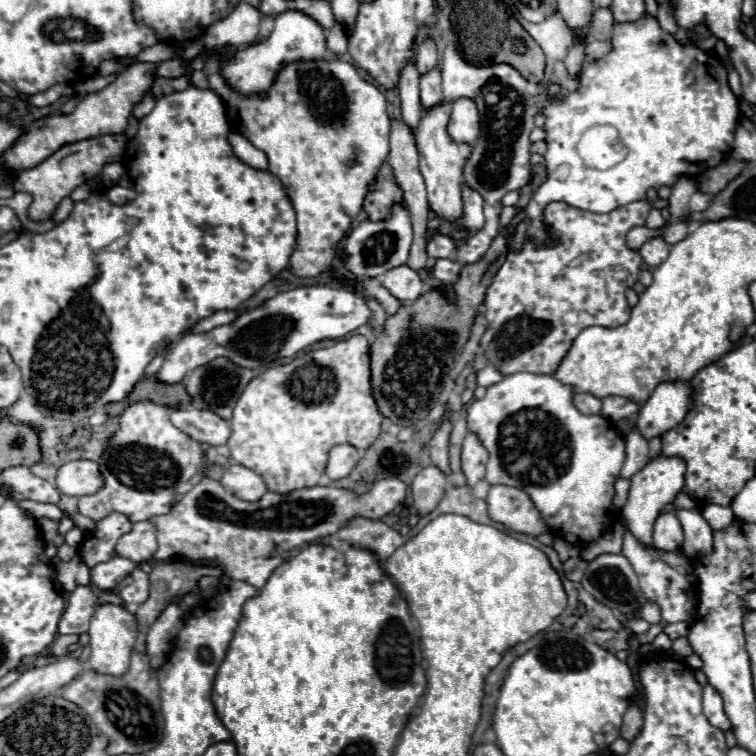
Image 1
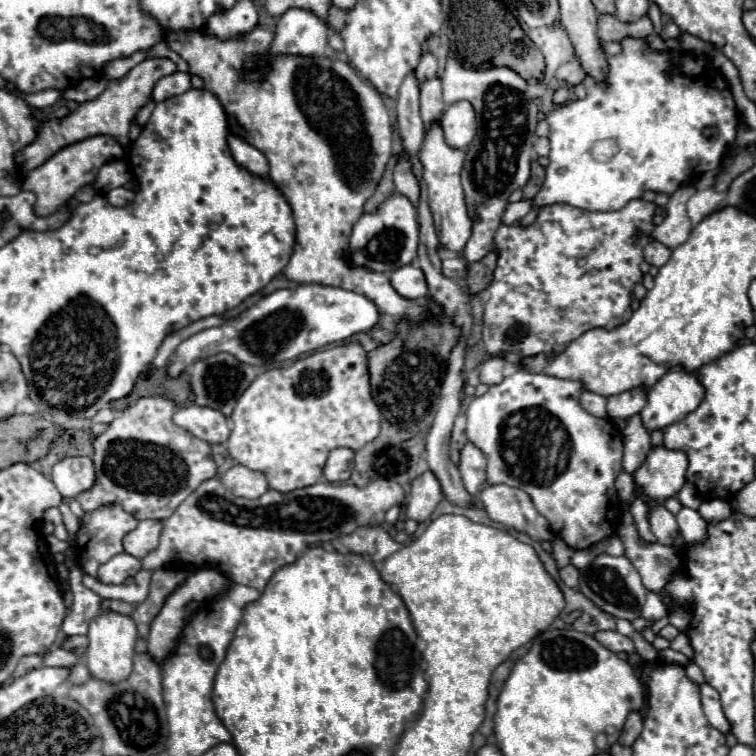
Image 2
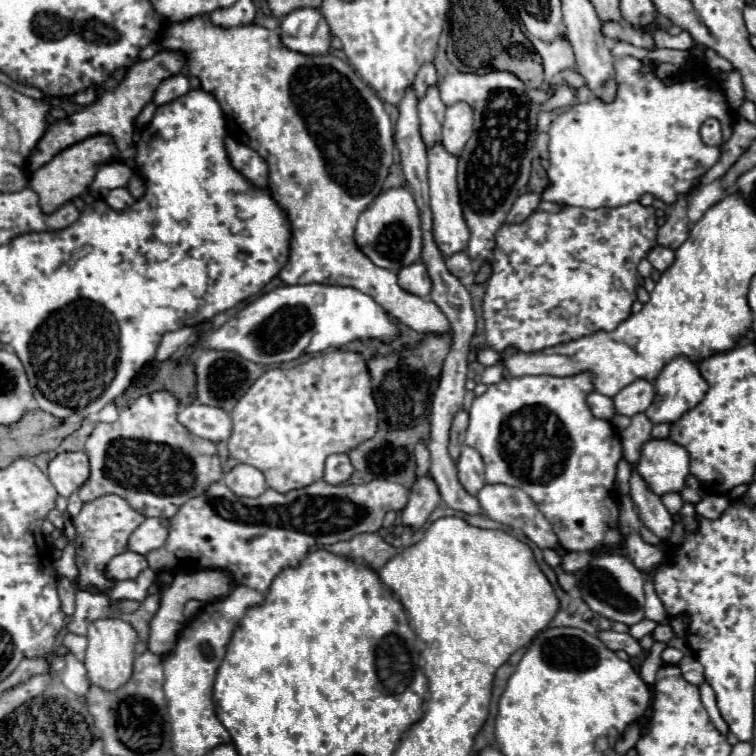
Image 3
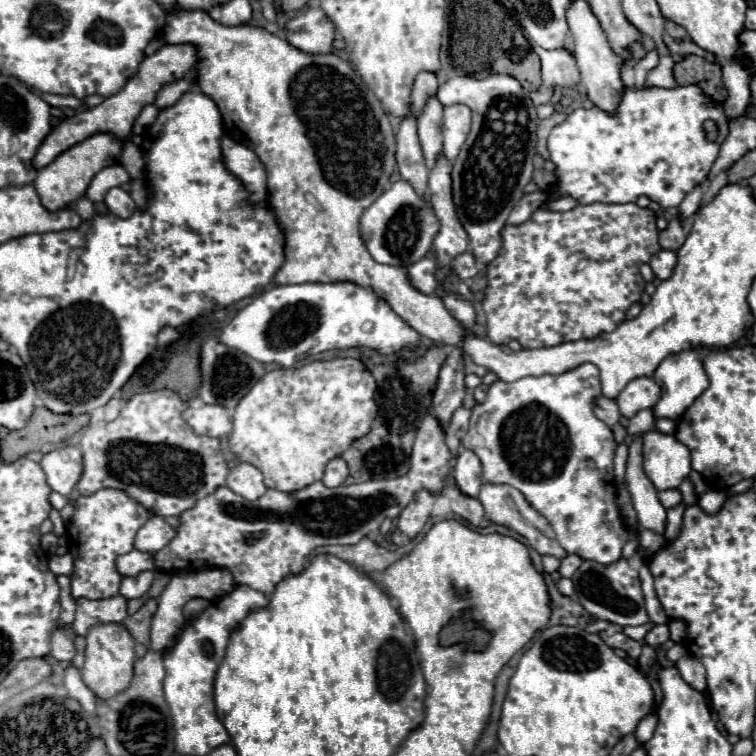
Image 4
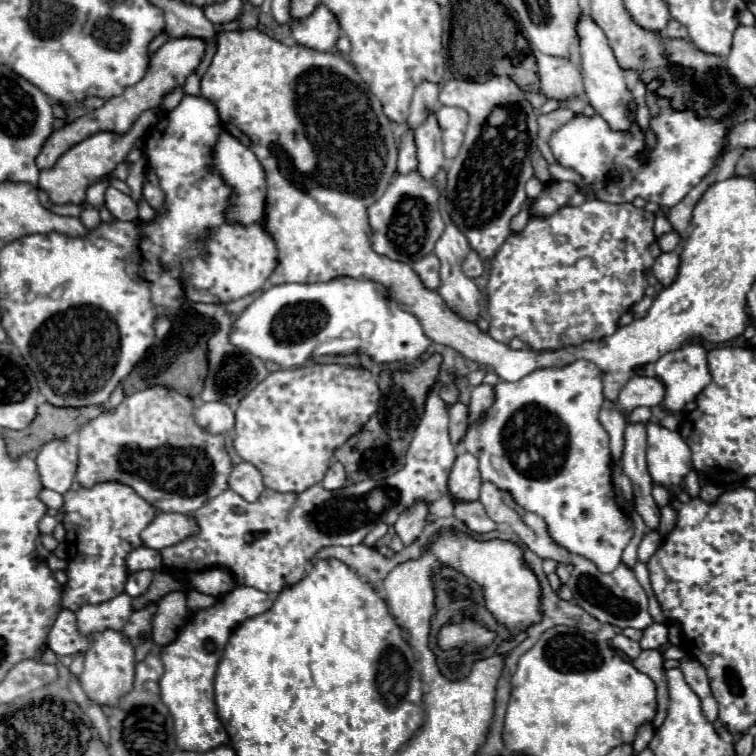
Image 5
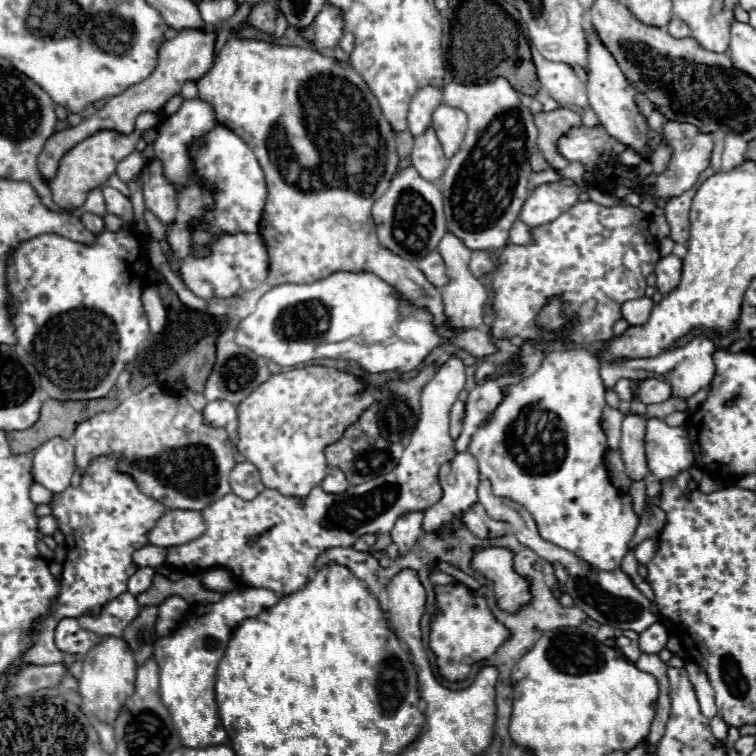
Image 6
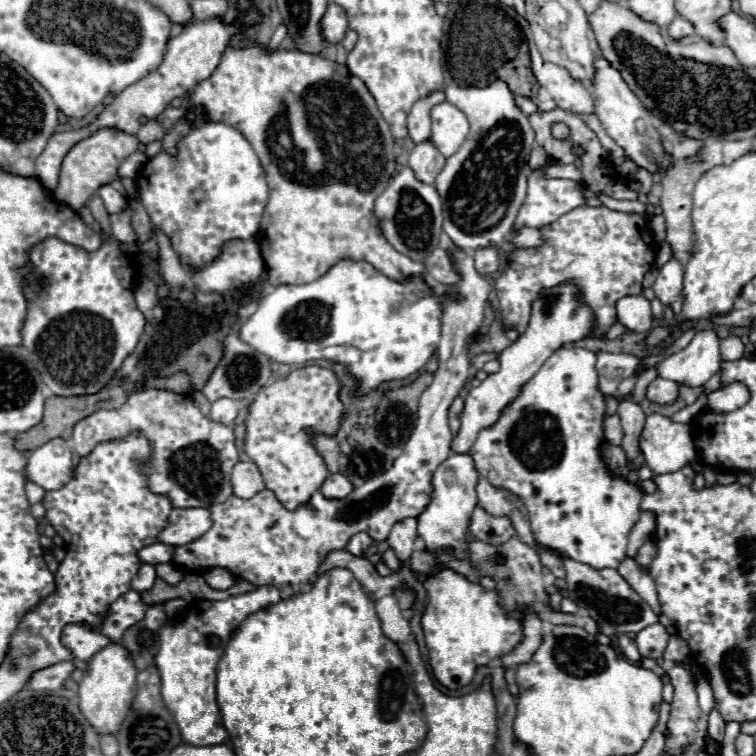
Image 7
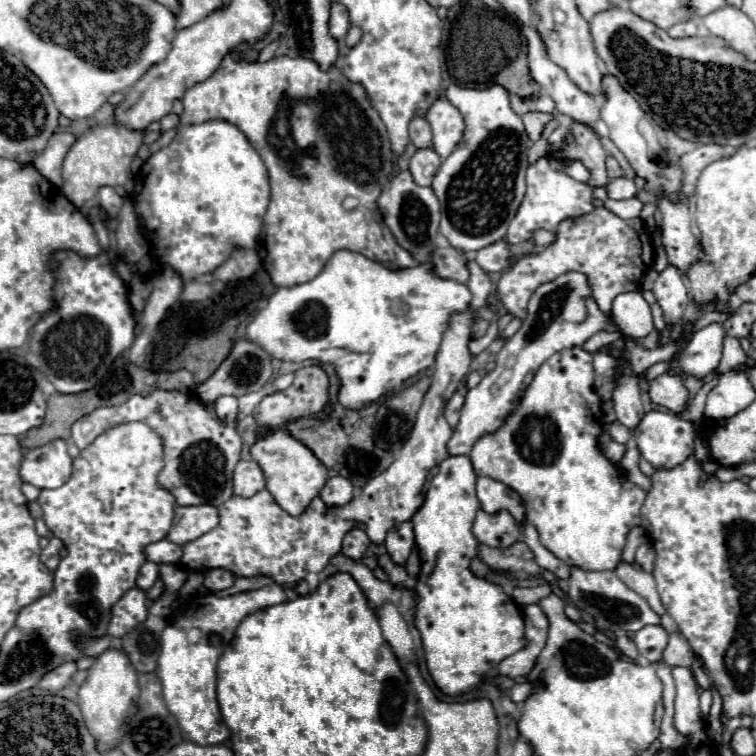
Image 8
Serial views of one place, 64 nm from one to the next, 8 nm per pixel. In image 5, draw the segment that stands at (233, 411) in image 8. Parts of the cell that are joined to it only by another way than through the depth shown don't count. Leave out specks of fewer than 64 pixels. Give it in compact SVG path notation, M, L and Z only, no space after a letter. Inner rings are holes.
M206 402L194 410L194 422L206 432L224 434L234 428L234 412L228 404Z

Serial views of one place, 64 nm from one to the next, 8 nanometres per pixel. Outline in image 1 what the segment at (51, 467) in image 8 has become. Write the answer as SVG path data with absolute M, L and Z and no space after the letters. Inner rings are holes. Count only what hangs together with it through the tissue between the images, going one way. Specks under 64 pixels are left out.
M74 460L58 470L56 486L68 496L88 496L104 486L100 468L92 460Z

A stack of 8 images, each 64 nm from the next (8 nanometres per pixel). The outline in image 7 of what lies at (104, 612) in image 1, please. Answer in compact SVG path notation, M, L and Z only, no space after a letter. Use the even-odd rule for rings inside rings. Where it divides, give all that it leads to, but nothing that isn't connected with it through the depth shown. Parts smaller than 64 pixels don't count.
M110 642L100 652L96 652L84 668L84 678L78 690L80 712L84 712L86 720L98 734L104 732L116 734L130 710L134 694L136 694L136 666L130 658L130 652L122 644Z

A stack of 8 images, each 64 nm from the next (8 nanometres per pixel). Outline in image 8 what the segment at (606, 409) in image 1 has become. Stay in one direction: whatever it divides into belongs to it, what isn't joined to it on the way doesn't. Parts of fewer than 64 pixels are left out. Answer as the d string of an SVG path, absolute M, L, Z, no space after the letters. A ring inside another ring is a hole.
M662 374L650 382L650 400L654 404L666 406L672 412L680 414L688 406L688 390L684 388L682 380L670 374Z

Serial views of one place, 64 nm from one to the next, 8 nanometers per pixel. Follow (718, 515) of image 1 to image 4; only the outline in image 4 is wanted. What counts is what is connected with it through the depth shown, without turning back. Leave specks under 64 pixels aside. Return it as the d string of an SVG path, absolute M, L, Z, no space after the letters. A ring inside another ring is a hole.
M708 490L706 494L702 494L698 498L698 504L700 504L700 508L704 508L704 512L716 514L724 506L726 498L728 498L728 494L724 490Z

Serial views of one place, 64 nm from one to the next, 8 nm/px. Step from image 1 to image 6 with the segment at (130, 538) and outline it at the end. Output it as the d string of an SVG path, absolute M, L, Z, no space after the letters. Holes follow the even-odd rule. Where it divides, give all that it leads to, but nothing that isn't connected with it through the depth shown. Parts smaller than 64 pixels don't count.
M168 510L158 522L156 528L148 532L148 542L160 548L180 546L190 540L196 540L206 530L206 524L200 512L194 510Z

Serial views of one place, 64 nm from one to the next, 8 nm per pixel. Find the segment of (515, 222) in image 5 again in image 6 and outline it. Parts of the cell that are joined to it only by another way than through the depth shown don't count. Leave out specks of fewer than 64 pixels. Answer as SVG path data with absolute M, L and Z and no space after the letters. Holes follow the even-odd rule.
M516 220L516 224L512 224L510 242L512 242L512 244L528 244L530 240L532 240L532 236L530 236L530 228L528 228L522 220Z

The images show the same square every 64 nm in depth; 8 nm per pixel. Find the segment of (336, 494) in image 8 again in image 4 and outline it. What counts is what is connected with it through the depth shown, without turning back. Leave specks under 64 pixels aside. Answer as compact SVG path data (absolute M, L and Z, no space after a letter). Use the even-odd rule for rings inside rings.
M332 458L328 464L326 464L326 472L324 472L324 478L322 482L330 488L336 488L340 484L344 484L344 480L348 478L348 466L344 462L344 458Z

